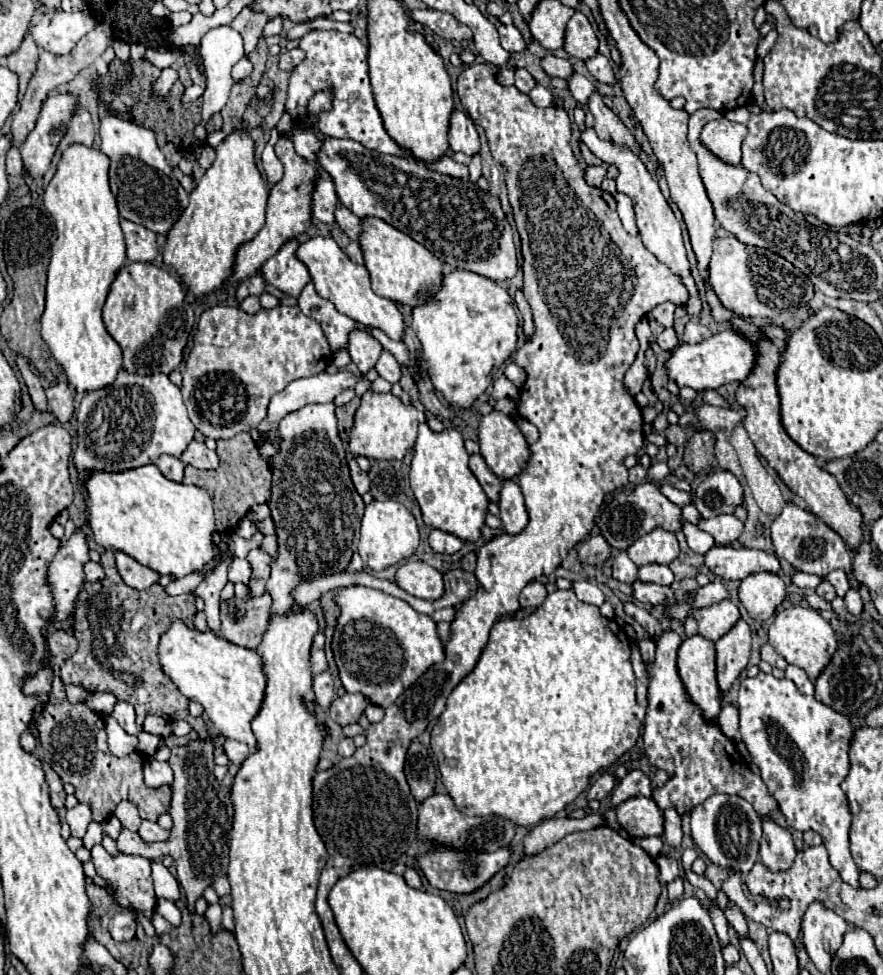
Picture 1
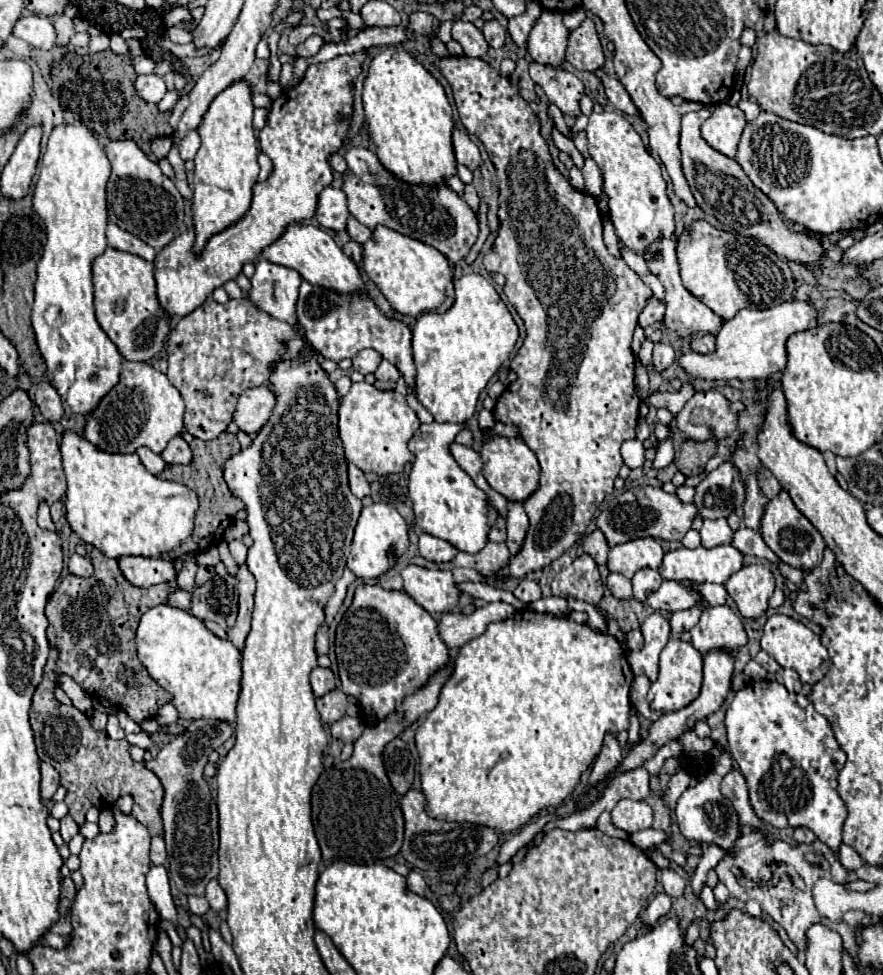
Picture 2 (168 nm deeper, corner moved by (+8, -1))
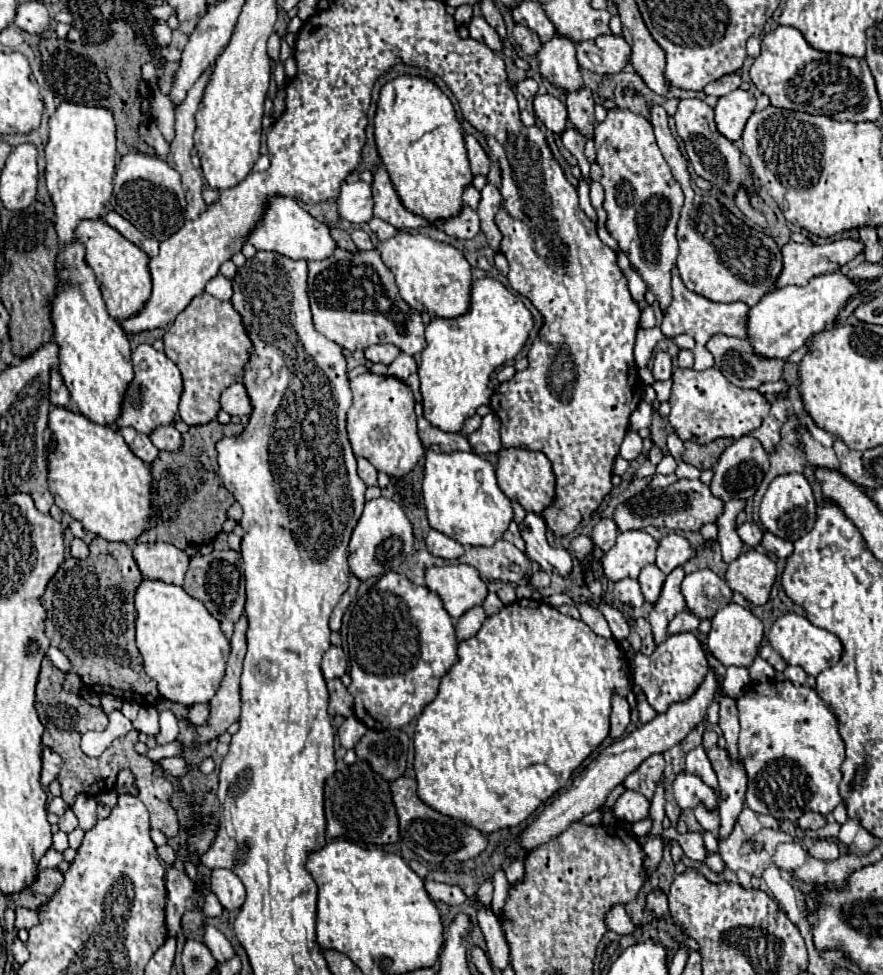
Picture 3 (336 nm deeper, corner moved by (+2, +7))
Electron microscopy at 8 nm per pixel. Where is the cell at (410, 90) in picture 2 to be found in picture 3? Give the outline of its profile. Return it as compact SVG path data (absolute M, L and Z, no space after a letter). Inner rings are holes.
M402 74L396 80L388 80L380 90L374 116L374 136L382 164L386 166L386 172L390 174L390 180L408 210L414 210L416 214L422 214L430 220L450 218L460 212L462 190L472 182L472 172L468 166L462 126L458 122L456 110L450 98L432 80L410 74Z

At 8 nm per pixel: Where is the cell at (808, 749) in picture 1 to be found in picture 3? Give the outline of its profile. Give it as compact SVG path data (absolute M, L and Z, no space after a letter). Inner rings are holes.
M764 682L754 684L738 700L738 718L740 718L740 736L738 750L744 770L748 774L746 804L758 814L768 814L778 820L796 822L806 810L818 812L822 816L830 814L838 804L842 804L840 794L840 766L844 762L844 740L838 732L838 716L830 706L816 694L814 688L794 686L786 682Z

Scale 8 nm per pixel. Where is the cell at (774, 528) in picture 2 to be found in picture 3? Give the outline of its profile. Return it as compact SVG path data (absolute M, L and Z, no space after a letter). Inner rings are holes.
M784 474L772 480L772 484L768 486L762 504L760 504L760 522L764 524L764 528L768 532L772 532L774 536L788 540L788 542L796 542L798 538L802 538L804 534L808 534L814 524L816 524L816 500L812 494L812 488L808 484L808 480L804 478L804 474Z

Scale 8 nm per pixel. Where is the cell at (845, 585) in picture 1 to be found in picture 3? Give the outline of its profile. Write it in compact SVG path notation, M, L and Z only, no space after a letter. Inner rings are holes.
M770 532L764 534L762 546L764 546L768 552L776 554L778 558L782 558L782 560L786 560L786 558L792 554L792 550L794 550L794 546L792 546L790 542L786 542L786 540L782 540L782 538L774 538L774 534L770 534Z

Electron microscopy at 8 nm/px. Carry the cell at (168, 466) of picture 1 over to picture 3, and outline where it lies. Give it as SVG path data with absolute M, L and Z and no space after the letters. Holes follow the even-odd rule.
M126 428L126 430L118 430L122 434L122 438L126 440L126 444L130 446L130 450L142 458L146 464L152 464L158 456L158 448L150 442L150 436L148 434L142 434L134 428Z

